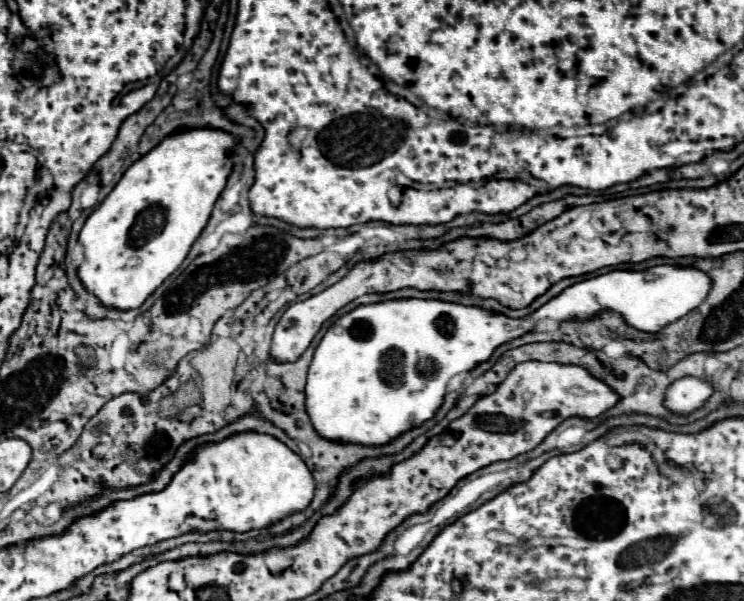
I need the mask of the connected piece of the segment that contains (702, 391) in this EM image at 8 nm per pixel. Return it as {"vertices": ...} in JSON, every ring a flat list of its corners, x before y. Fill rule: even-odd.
{"vertices":[[682,377,672,381,664,395,664,407,676,415,690,415,700,409,708,397,714,393,714,387,700,377]]}

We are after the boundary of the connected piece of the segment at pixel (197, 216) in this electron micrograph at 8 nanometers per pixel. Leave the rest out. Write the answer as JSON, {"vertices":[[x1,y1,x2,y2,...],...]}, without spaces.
{"vertices":[[192,129,166,137,150,153,130,165,112,193,86,219,78,235,78,243,84,249,84,261,78,265,78,279,84,289,96,295,108,309,138,309,162,285,162,281,182,265,192,243,208,223,212,207,232,171,232,161,226,151,234,149,236,143,236,137,226,131]]}

